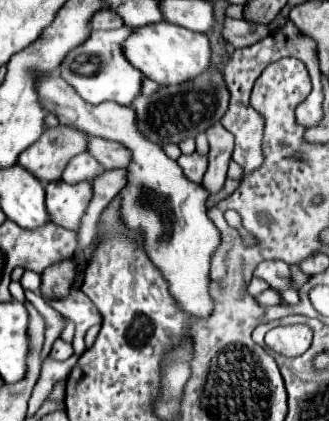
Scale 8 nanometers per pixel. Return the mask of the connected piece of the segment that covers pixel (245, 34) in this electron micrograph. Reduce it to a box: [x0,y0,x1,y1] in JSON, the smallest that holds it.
[221,19,269,49]

